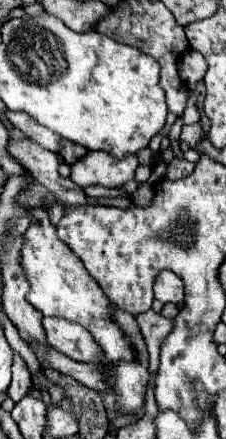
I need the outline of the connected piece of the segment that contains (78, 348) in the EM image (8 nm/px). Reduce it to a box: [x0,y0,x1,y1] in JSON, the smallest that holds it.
[42,316,102,362]

